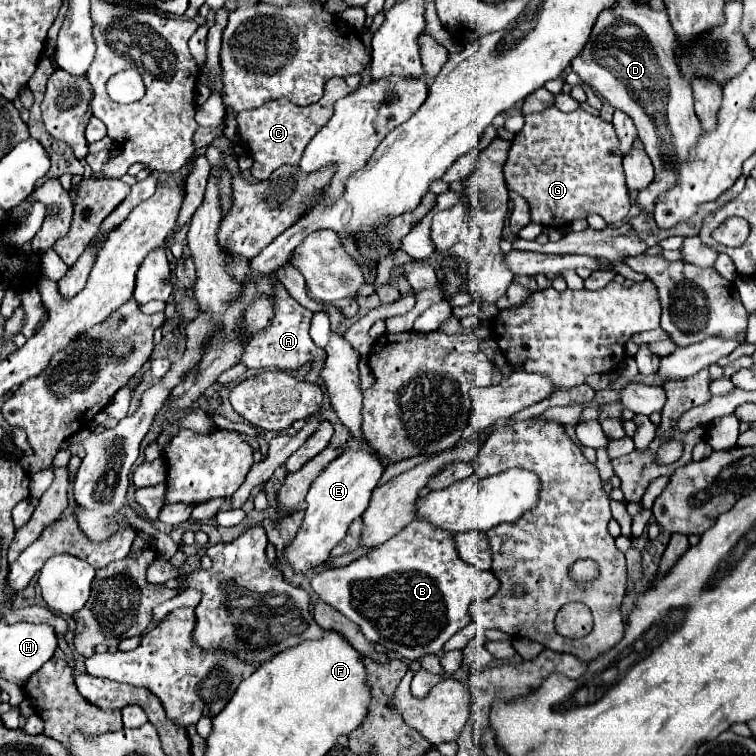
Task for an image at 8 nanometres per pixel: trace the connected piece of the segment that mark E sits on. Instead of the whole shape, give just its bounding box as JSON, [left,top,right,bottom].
[287,450,385,572]

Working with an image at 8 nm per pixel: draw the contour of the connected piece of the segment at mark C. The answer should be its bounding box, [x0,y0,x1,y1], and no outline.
[237,78,351,180]

